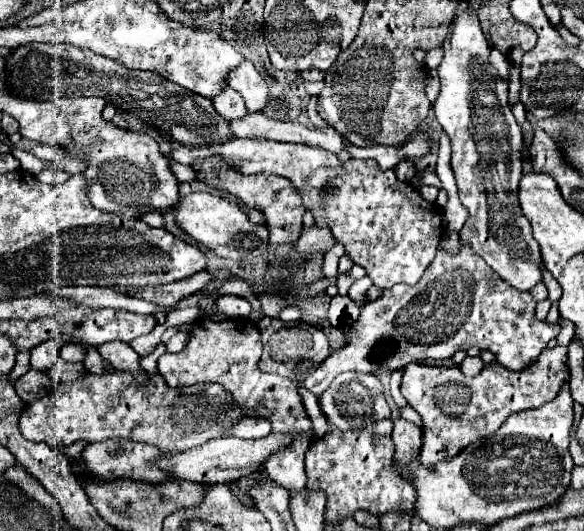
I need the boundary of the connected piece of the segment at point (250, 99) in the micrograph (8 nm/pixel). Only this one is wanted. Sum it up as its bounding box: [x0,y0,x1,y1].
[227,59,269,111]

